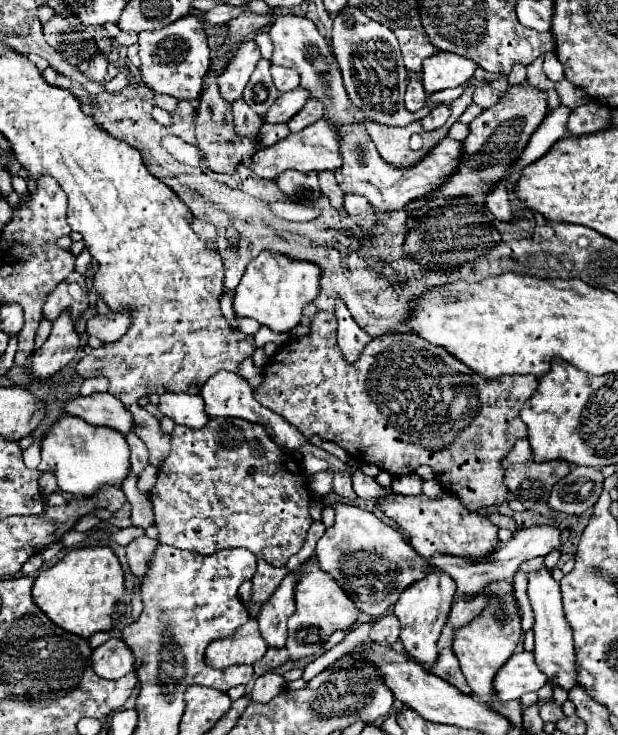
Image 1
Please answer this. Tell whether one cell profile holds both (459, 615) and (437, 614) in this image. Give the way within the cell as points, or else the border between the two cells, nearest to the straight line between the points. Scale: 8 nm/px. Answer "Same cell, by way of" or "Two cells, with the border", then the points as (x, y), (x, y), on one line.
Two cells, with the border (438, 654), (438, 640), (442, 633), (442, 629), (444, 628), (446, 621), (448, 620), (448, 615), (451, 611), (452, 605), (458, 597)

